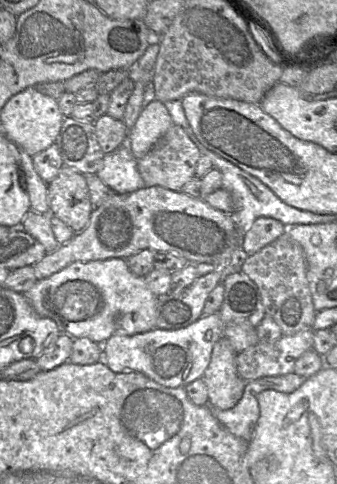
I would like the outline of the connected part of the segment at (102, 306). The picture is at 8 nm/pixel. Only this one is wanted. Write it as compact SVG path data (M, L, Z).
M124 258L73 262L51 276L38 280L24 295L38 315L54 320L61 333L73 339L89 338L102 344L114 334L132 335L157 328L157 296L149 289L144 276L130 271Z

